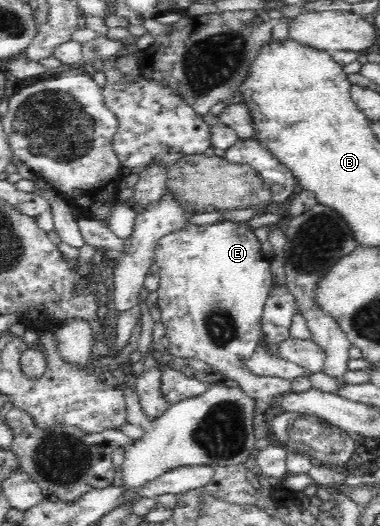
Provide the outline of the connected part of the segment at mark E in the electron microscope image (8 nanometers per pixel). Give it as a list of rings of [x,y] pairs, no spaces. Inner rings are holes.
[[[235,220],[189,224],[159,239],[154,260],[161,276],[157,306],[173,356],[203,360],[267,406],[275,407],[292,392],[291,382],[284,378],[262,378],[244,370],[244,360],[255,350],[264,304],[273,288],[270,258],[263,255],[255,229]]]

